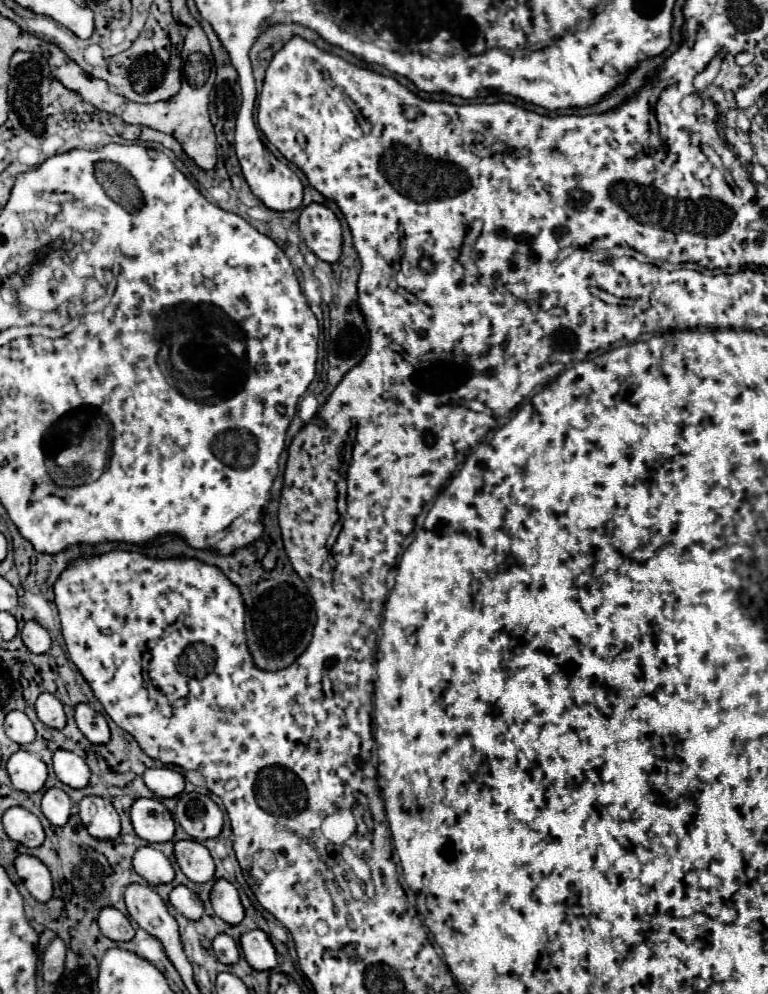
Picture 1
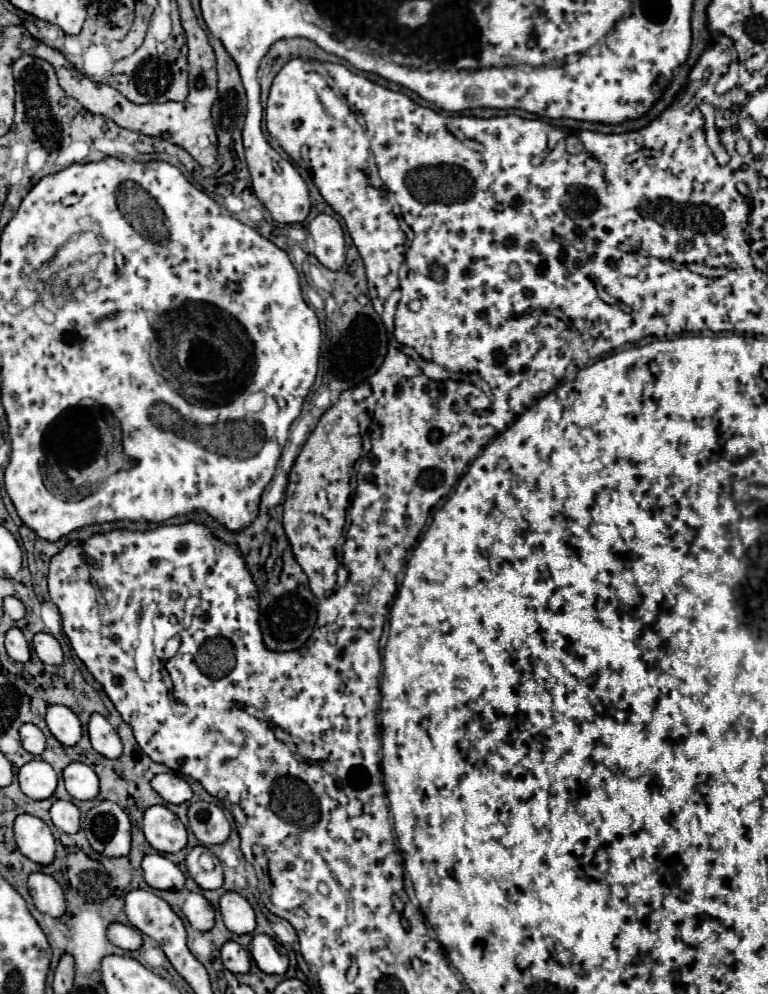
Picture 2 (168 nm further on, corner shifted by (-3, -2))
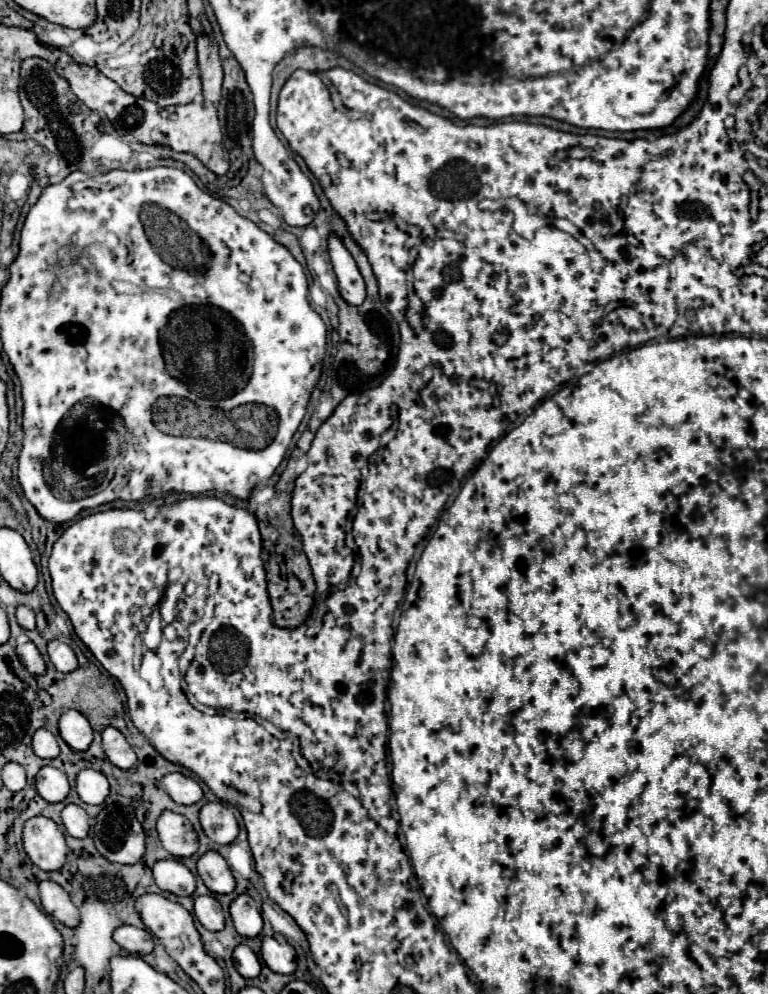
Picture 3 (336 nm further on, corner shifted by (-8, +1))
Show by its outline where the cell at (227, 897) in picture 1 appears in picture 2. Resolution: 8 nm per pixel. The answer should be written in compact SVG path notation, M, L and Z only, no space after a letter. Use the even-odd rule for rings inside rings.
M227 891L221 897L219 909L221 909L221 915L223 915L225 927L231 933L237 933L237 935L253 933L253 929L255 929L255 913L253 913L253 907L247 903L245 897L241 897L235 891Z

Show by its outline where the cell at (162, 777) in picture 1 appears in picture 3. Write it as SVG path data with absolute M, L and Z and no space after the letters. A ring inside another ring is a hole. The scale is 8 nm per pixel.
M166 774L162 778L162 786L168 792L168 796L178 804L194 804L202 798L200 784L184 774Z

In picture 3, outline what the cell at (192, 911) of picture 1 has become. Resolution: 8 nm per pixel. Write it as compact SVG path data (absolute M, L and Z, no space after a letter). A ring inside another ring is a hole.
M196 896L194 914L206 930L216 932L224 928L224 910L214 896Z

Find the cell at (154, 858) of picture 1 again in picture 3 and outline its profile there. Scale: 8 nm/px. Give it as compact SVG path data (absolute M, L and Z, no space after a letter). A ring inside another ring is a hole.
M158 860L154 864L154 882L158 888L176 896L190 896L196 890L194 874L178 860Z

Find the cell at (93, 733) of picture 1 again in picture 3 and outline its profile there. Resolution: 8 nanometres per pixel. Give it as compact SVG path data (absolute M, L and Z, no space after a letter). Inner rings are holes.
M104 728L102 732L102 744L106 750L106 756L112 764L116 764L122 770L128 770L136 764L136 754L132 750L132 746L126 742L126 738L122 736L122 732L118 728Z

